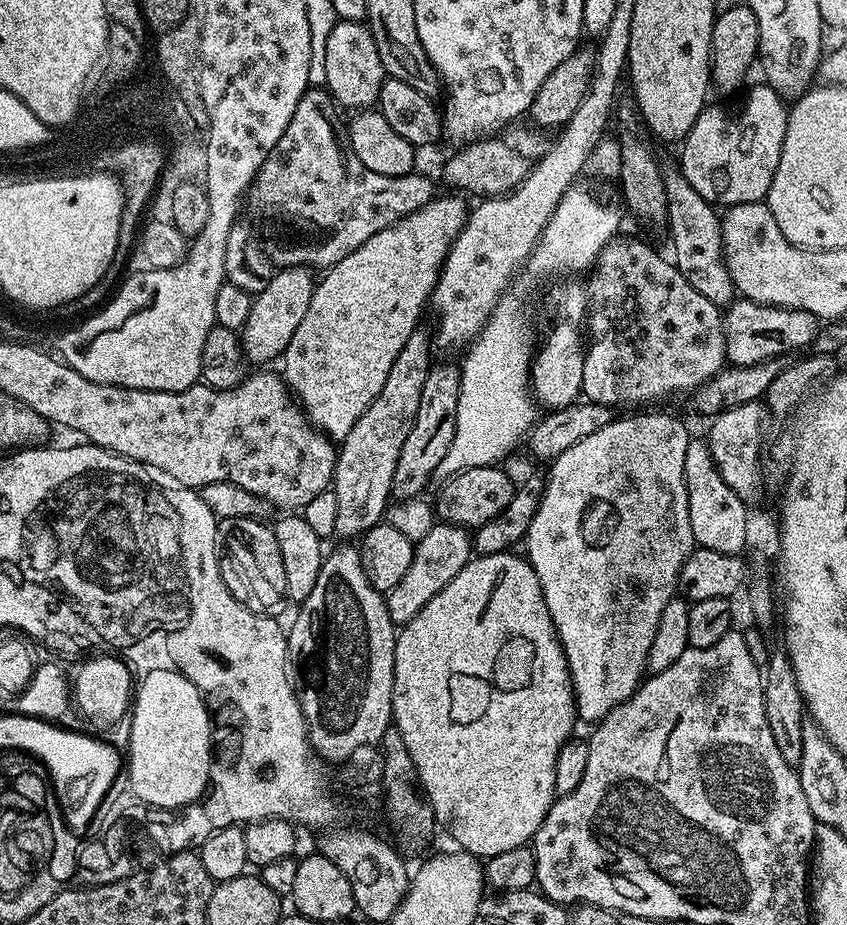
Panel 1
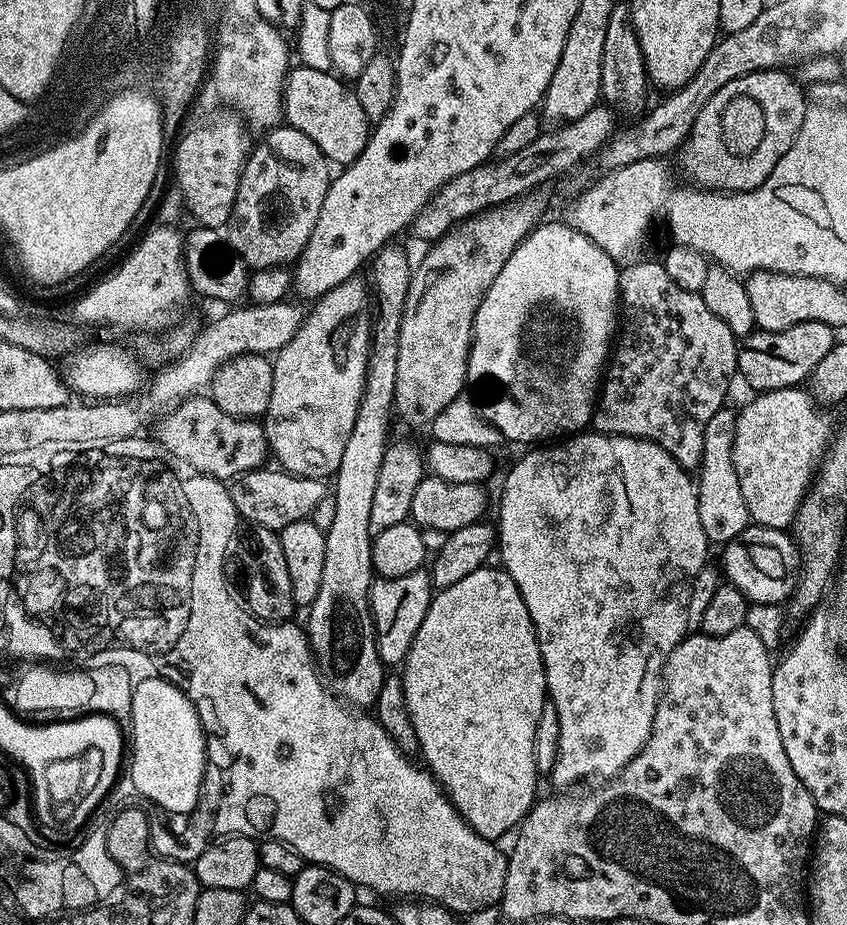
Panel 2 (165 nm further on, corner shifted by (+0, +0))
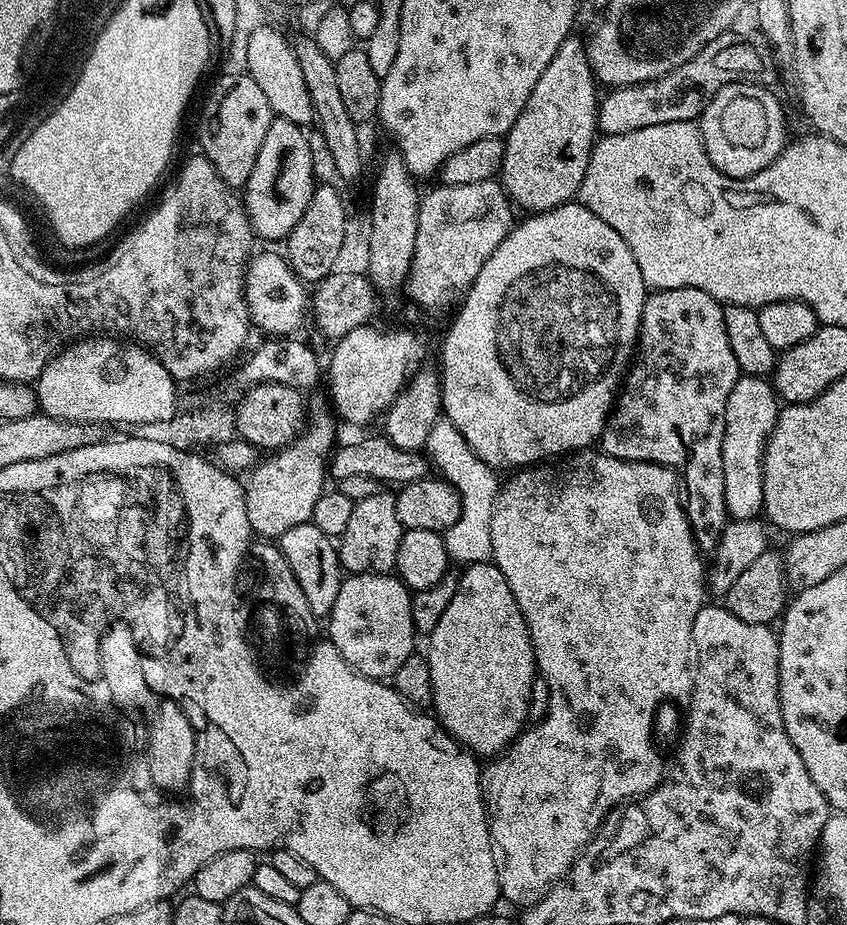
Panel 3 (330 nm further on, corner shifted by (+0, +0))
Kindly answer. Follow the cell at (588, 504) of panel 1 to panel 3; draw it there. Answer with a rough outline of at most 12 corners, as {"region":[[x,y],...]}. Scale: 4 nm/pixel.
{"region":[[661,464],[513,471],[548,712],[486,768],[501,897],[660,784],[706,564]]}

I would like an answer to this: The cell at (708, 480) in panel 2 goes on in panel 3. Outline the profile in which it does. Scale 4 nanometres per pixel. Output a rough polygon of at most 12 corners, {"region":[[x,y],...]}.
{"region":[[763,376],[726,398],[722,487],[732,520],[763,513],[764,444],[782,404]]}

